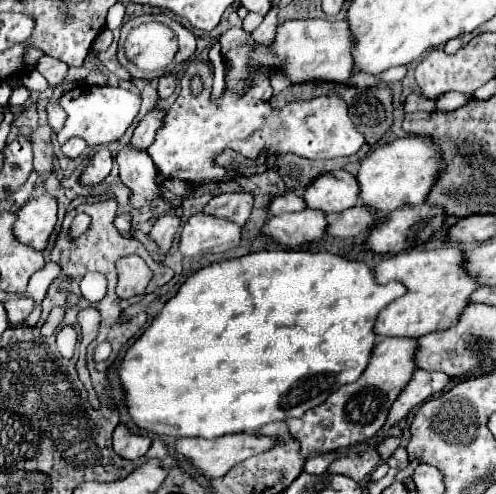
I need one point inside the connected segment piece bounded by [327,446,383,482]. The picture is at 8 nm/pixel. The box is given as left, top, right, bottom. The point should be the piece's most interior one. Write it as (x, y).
(358, 464)

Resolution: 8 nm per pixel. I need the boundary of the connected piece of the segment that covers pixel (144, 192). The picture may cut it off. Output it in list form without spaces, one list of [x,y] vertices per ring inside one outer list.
[[[125,144],[117,152],[117,166],[121,180],[133,190],[131,204],[143,206],[157,198],[159,184],[157,184],[157,170],[153,166],[153,160],[149,158],[147,150],[141,150],[137,146]]]

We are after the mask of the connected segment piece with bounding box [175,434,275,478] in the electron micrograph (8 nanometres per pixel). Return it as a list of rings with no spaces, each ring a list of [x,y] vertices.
[[[229,434],[223,438],[213,438],[213,440],[205,440],[205,438],[181,438],[175,442],[175,450],[179,454],[183,454],[185,458],[191,460],[191,464],[197,468],[199,474],[207,476],[207,478],[221,478],[225,476],[235,464],[261,454],[265,450],[269,450],[273,446],[273,438],[269,436],[251,436],[251,434]]]

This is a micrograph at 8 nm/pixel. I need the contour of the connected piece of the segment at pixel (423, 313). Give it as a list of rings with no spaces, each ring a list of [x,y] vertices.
[[[439,248],[429,252],[399,252],[375,266],[373,270],[377,284],[387,284],[397,280],[405,284],[407,292],[393,300],[381,316],[377,316],[373,332],[377,336],[395,336],[395,338],[421,338],[429,332],[451,328],[463,308],[469,304],[469,294],[479,288],[479,284],[465,274],[463,254],[457,248]]]

